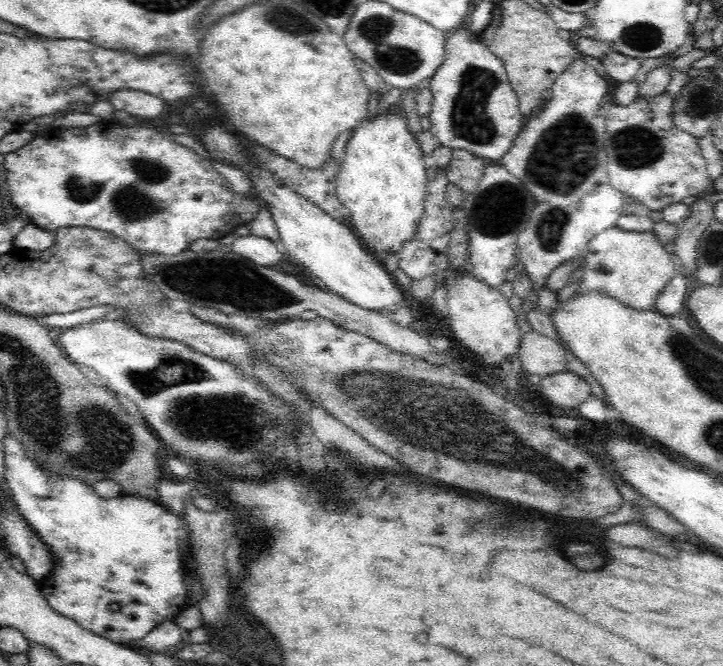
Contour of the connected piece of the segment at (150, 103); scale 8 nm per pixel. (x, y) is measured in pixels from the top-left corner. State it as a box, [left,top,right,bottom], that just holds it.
[108,91,164,118]

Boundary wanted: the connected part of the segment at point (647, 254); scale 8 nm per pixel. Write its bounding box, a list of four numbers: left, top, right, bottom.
[575,226,676,311]

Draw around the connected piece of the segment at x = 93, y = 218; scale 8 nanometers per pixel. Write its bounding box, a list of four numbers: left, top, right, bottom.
[3,122,259,256]

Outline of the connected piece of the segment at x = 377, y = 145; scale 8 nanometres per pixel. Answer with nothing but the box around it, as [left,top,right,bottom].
[336,104,428,257]

